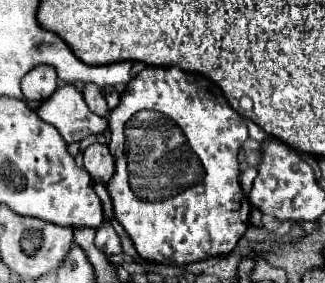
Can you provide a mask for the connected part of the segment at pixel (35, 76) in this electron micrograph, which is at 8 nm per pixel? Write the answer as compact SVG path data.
M36 66L32 68L20 82L22 94L28 102L36 102L38 98L48 98L58 88L58 76L54 66Z

